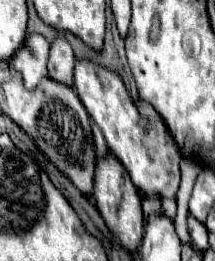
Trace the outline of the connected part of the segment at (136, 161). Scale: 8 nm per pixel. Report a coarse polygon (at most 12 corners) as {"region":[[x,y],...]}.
{"region":[[76,60],[74,88],[144,196],[172,198],[180,154],[122,78]]}

